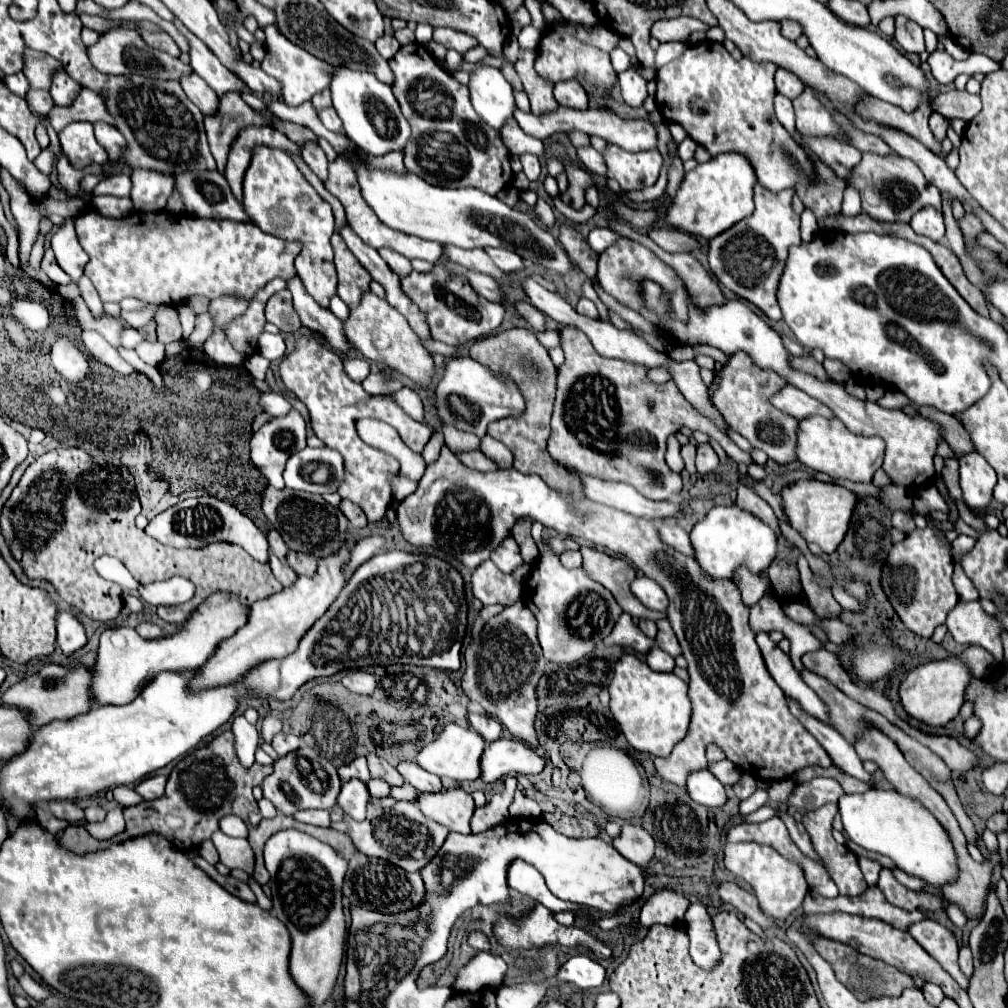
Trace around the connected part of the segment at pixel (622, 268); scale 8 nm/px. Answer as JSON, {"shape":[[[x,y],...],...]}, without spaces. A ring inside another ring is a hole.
{"shape":[[[618,238],[612,246],[608,246],[598,260],[598,282],[602,284],[602,288],[612,294],[616,300],[620,300],[622,304],[634,308],[636,312],[640,312],[646,320],[650,320],[652,324],[658,326],[658,318],[654,314],[650,314],[648,310],[642,308],[640,298],[638,298],[638,282],[642,278],[650,278],[656,280],[658,284],[662,284],[668,292],[670,292],[670,300],[672,300],[672,316],[686,320],[688,316],[688,298],[686,298],[686,286],[684,282],[674,274],[674,270],[670,270],[664,262],[660,262],[648,248],[644,248],[642,244],[630,240],[630,238]]]}

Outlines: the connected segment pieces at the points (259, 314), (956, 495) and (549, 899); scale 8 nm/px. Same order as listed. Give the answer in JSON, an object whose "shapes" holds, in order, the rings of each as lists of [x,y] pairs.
{"shapes":[[[[274,278],[270,280],[256,296],[254,300],[250,302],[246,314],[242,314],[240,318],[232,320],[228,324],[228,340],[230,344],[234,346],[234,350],[238,354],[242,354],[244,358],[250,358],[252,354],[258,352],[258,336],[264,332],[264,324],[266,324],[266,318],[264,318],[264,306],[266,306],[266,300],[276,294],[278,290],[286,288],[286,282],[280,280],[280,278]]],[[[952,456],[952,458],[946,458],[944,460],[942,478],[944,478],[946,486],[948,486],[950,498],[952,500],[962,500],[962,490],[958,486],[958,456]]],[[[522,860],[510,862],[510,866],[508,866],[508,886],[518,890],[520,894],[524,894],[530,900],[536,900],[536,902],[544,904],[552,912],[572,910],[576,914],[576,918],[584,918],[586,916],[586,912],[580,906],[574,906],[570,902],[564,902],[564,900],[556,898],[546,888],[542,874],[534,866],[530,866],[528,862],[522,862]]]]}

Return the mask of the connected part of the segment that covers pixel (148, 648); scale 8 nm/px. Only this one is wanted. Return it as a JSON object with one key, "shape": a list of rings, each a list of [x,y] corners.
{"shape":[[[212,594],[198,610],[190,616],[190,620],[180,628],[178,634],[160,638],[160,640],[144,640],[136,634],[134,628],[108,628],[100,636],[98,656],[94,662],[92,674],[92,704],[128,704],[132,702],[140,690],[154,676],[162,672],[186,672],[202,666],[214,652],[214,648],[222,642],[222,638],[232,636],[242,624],[246,624],[248,610],[238,604],[238,600],[230,594]]]}

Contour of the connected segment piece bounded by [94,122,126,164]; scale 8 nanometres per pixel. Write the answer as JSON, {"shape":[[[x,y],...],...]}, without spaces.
{"shape":[[[96,122],[94,124],[94,134],[96,134],[96,140],[106,148],[106,152],[110,154],[110,162],[118,162],[120,158],[120,150],[126,146],[124,142],[124,136],[110,124],[106,122]]]}

